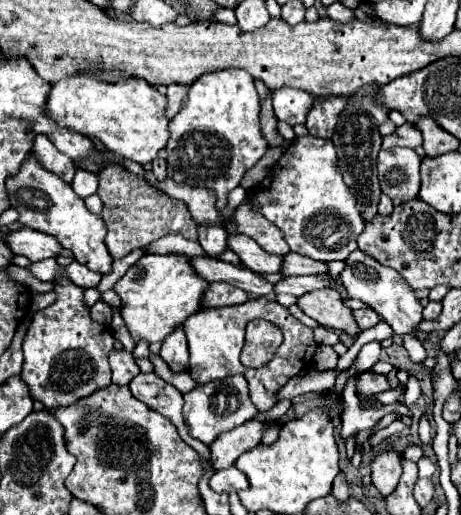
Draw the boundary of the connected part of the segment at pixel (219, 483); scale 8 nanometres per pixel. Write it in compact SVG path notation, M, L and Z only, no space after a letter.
M236 467L216 471L214 477L210 479L210 487L216 493L232 493L240 489L248 489L248 479L244 473L240 473Z

